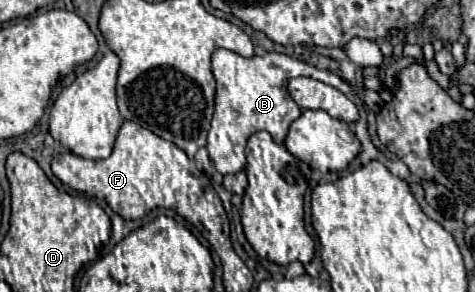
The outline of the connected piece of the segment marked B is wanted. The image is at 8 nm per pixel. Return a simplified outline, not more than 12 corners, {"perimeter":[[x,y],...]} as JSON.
{"perimeter":[[216,49],[208,153],[222,175],[246,167],[252,133],[284,143],[300,107],[288,81],[350,95],[336,73],[282,53]]}

